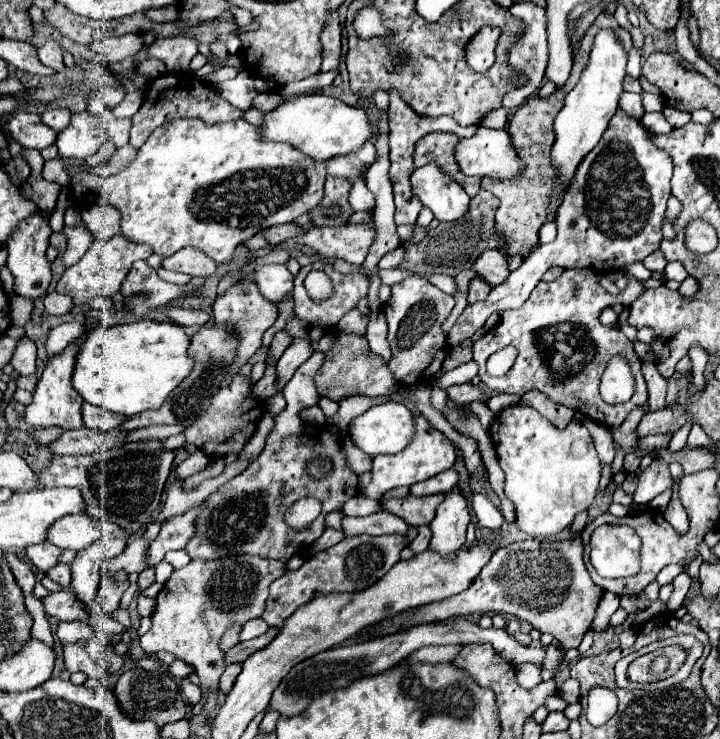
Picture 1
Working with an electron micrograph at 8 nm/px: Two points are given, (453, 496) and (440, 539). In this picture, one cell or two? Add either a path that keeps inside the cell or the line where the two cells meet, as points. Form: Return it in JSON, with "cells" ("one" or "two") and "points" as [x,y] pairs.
{"cells":"one","points":[[449,518]]}

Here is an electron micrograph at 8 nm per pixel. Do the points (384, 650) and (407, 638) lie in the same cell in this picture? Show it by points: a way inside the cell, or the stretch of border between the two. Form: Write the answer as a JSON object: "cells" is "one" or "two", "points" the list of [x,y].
{"cells":"one","points":[[395,642]]}

